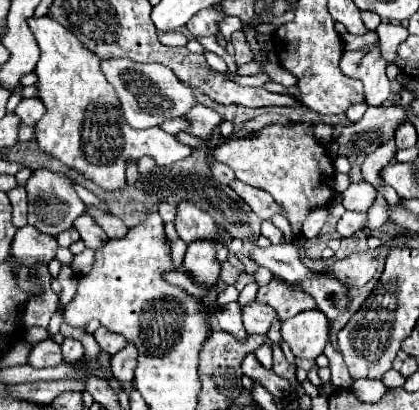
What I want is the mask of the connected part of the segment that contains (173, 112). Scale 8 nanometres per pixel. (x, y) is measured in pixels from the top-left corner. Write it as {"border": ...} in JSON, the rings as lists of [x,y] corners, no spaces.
{"border":[[[107,59],[101,61],[101,69],[107,81],[115,87],[123,105],[125,119],[135,129],[147,129],[161,125],[167,119],[177,119],[189,113],[199,101],[193,87],[187,87],[175,77],[175,73],[159,63],[135,63],[131,59]]]}

